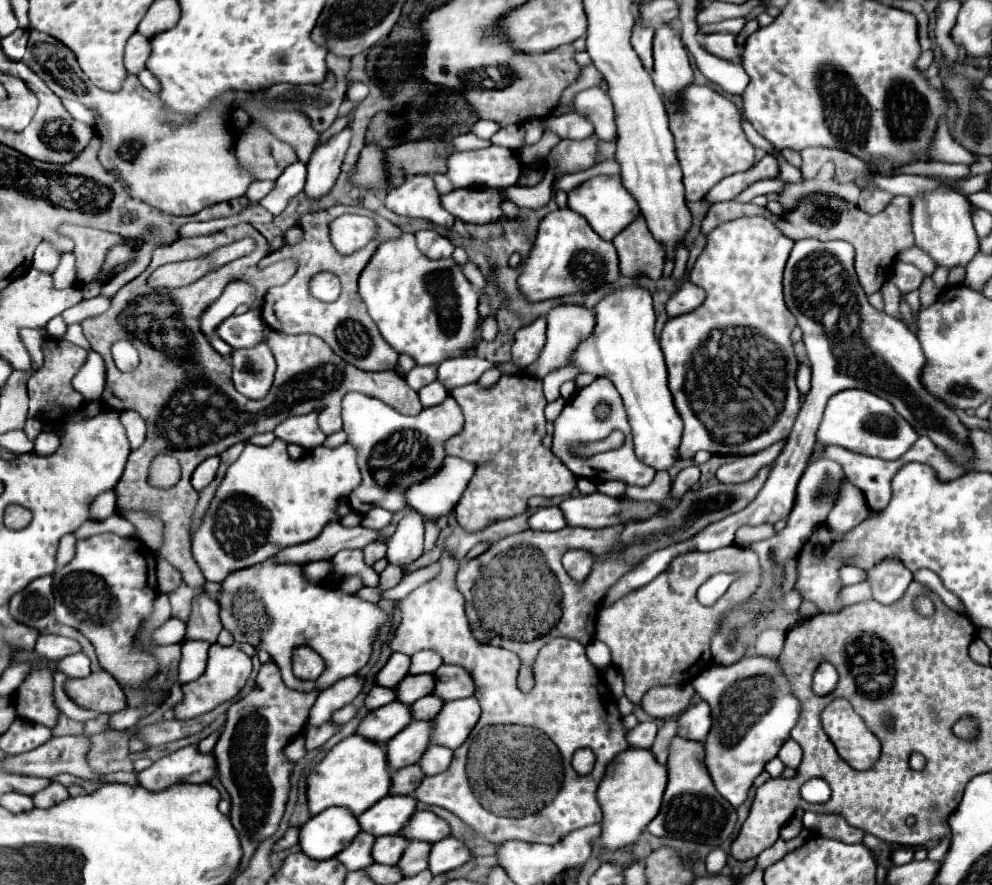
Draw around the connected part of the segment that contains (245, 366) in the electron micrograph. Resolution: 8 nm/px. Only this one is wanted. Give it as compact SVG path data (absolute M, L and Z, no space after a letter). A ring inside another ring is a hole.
M261 342L253 348L233 350L231 364L235 388L251 400L265 398L275 374L275 358L267 344Z

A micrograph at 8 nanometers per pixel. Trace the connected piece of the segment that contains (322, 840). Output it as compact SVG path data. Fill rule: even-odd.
M331 808L301 826L299 846L313 860L327 860L349 846L359 830L357 818L347 808Z

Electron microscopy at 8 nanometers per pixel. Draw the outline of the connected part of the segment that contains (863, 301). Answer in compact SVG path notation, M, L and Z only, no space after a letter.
M799 240L795 242L787 266L785 266L785 304L797 320L797 326L803 330L803 344L811 362L811 390L805 396L797 422L793 426L791 436L779 458L773 464L773 470L757 494L757 498L741 512L729 514L727 518L713 522L707 530L695 534L687 542L677 542L675 546L667 546L667 550L657 550L655 554L647 556L637 564L635 570L625 574L603 598L603 606L611 606L627 592L637 590L649 584L655 576L659 576L673 558L687 552L711 552L715 548L731 546L735 540L735 530L741 524L775 524L785 520L795 502L795 488L797 482L807 466L807 458L815 450L815 432L819 428L823 410L827 400L847 388L861 388L869 390L885 400L889 400L895 410L915 428L917 434L929 436L941 450L953 456L957 462L963 462L971 456L971 448L967 442L967 428L959 422L957 414L947 408L941 400L933 398L925 392L923 384L919 382L919 372L925 364L919 340L909 326L889 316L887 312L875 310L863 286L859 286L855 274L855 248L849 242L819 242L819 240Z

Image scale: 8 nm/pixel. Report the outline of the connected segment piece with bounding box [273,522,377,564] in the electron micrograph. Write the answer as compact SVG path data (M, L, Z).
M329 522L327 528L311 542L283 548L273 556L275 564L307 564L313 560L329 560L339 550L345 548L365 548L369 542L377 540L375 530L361 526L345 528L341 522Z

